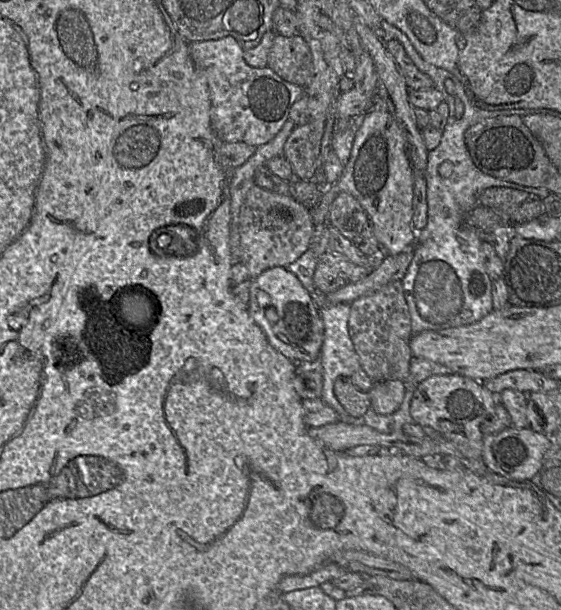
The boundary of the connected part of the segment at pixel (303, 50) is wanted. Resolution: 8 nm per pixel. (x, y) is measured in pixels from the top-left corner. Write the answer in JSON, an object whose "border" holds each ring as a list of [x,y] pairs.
{"border":[[[298,34],[291,37],[276,35],[268,54],[267,67],[283,80],[305,87],[310,80],[313,69],[312,53],[305,39]]]}

